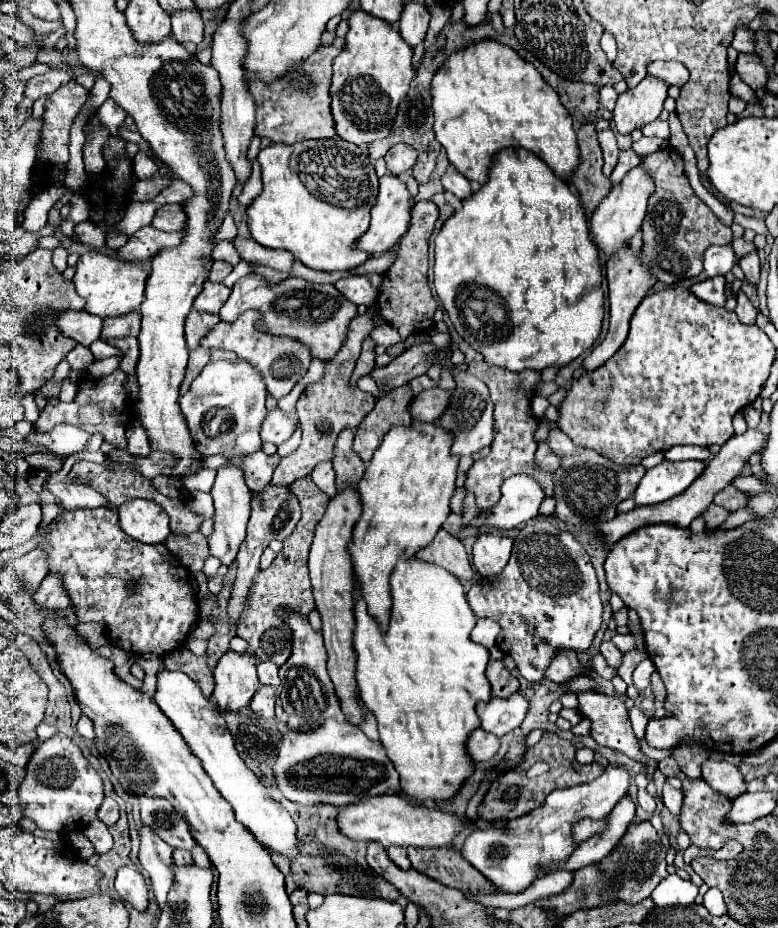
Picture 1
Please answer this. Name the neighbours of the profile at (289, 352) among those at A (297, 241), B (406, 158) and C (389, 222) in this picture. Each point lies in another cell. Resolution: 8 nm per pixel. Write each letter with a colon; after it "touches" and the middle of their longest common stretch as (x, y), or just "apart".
A: apart
B: apart
C: apart

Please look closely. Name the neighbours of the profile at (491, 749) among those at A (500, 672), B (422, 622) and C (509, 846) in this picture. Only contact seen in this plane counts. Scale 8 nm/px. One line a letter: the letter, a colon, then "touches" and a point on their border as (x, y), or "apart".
A: apart
B: touches (466, 745)
C: apart

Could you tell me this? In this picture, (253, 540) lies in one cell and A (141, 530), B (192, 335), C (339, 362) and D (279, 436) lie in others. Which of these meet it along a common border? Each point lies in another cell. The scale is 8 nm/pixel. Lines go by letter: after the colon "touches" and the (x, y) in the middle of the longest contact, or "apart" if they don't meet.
A: apart
B: apart
C: touches (280, 484)
D: apart

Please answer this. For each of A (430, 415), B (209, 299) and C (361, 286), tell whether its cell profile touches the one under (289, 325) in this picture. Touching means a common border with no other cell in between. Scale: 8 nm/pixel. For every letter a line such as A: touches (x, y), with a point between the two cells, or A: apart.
A: apart
B: touches (225, 301)
C: touches (344, 296)

